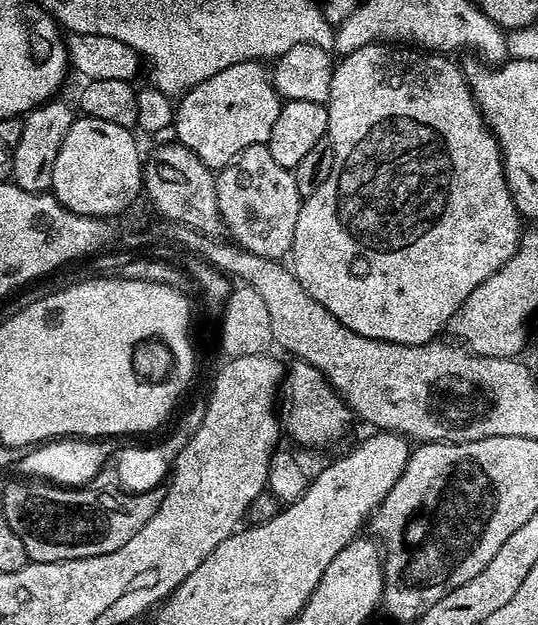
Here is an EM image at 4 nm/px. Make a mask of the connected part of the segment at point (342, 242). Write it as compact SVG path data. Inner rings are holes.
M371 43L343 56L339 60L341 63L337 62L332 69L326 106L327 138L332 141L334 165L330 169L330 177L326 177L326 181L322 181L322 185L318 185L318 189L300 204L298 222L294 225L290 266L298 281L302 281L302 289L306 289L306 293L310 293L318 305L326 305L326 309L330 309L330 313L334 313L334 317L346 325L346 329L354 329L354 333L362 333L362 337L402 345L433 342L439 336L436 334L447 328L454 313L458 313L462 301L466 301L466 297L470 297L470 293L474 293L474 289L478 289L486 277L502 269L502 265L514 257L520 245L522 216L516 210L516 201L504 176L504 156L491 129L484 122L484 115L472 96L461 64L451 63L448 59L451 58L444 53L429 53L391 43Z

